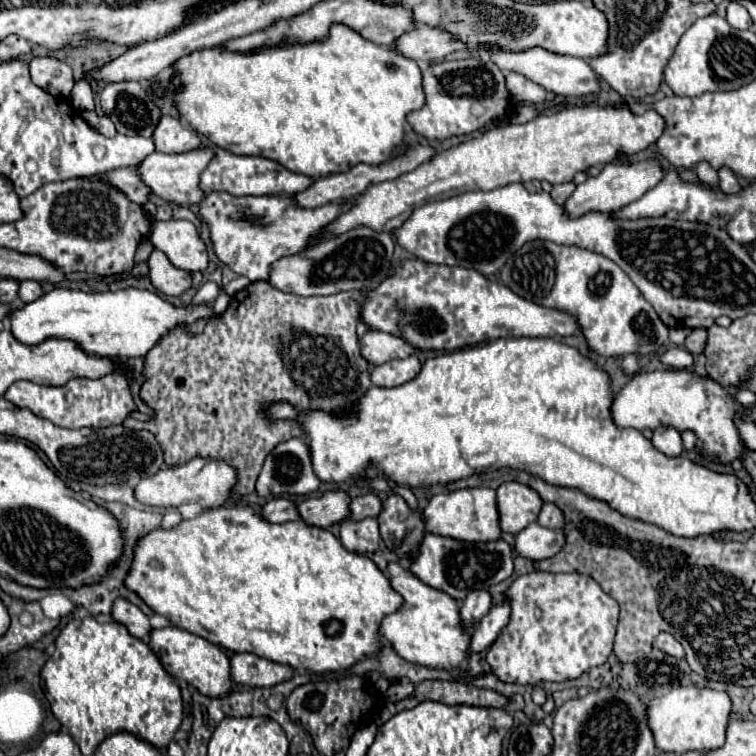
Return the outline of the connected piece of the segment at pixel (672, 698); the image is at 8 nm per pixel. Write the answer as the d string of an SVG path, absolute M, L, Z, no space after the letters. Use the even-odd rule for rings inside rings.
M675 687L667 695L647 701L647 725L653 733L659 751L683 755L685 751L711 751L725 743L725 727L729 723L731 701L729 695L715 689Z

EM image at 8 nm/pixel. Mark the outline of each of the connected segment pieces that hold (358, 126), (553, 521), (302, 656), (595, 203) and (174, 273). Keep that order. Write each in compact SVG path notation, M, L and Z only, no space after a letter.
M333 25L331 33L325 41L321 43L307 43L307 45L281 45L249 55L237 55L231 51L221 51L221 49L205 49L205 51L195 51L193 55L187 55L185 59L179 59L175 63L175 75L177 75L177 87L181 87L181 95L177 95L177 107L181 111L181 117L201 135L205 135L209 141L213 141L217 147L223 147L229 153L235 155L259 155L267 157L273 161L279 161L285 169L309 175L313 179L331 175L331 173L341 173L349 171L357 163L369 163L369 165L381 165L393 157L393 151L405 141L405 125L407 125L407 115L411 111L417 111L425 105L425 93L421 85L421 71L419 65L413 59L407 59L387 47L369 43L361 35L357 35L353 29L345 25Z
M543 503L537 523L541 527L549 527L549 529L561 529L563 527L563 519L561 519L561 509L555 503Z
M217 507L217 509L209 509L209 511L201 513L195 519L185 519L179 527L151 531L137 543L133 567L131 567L131 573L125 581L125 585L131 591L135 591L157 615L167 617L175 627L195 633L195 635L231 651L231 653L253 653L253 655L265 657L273 663L289 665L291 669L311 671L317 675L347 671L357 661L365 659L367 655L381 653L383 645L381 645L379 625L387 615L395 613L403 605L403 597L391 587L389 577L369 557L347 551L331 531L321 529L321 527L305 527L305 523L301 523L301 521L273 525L273 523L261 519L261 515L257 515L251 507Z
M657 159L637 161L637 163L631 163L631 165L623 165L623 163L613 161L613 163L607 163L597 177L589 177L585 183L579 183L575 187L573 195L565 201L563 209L567 211L567 215L571 219L583 217L591 211L611 213L611 211L625 207L625 203L637 201L641 195L645 195L645 191L655 187L661 179L663 179L663 167L661 167L661 161L657 161Z
M155 249L151 253L147 265L149 265L151 285L157 291L161 291L163 295L177 297L177 295L183 295L191 287L191 273L173 267L169 263L169 259L165 257L165 253L161 253L161 251Z

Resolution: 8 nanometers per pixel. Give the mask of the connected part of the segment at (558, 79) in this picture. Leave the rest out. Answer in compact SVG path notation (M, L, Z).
M535 47L533 51L525 51L525 53L509 53L509 51L495 51L493 61L497 63L497 67L501 71L515 71L525 75L527 79L539 83L541 87L545 87L547 91L553 91L561 97L583 97L589 93L599 93L601 85L599 85L599 75L591 69L591 65L585 59L579 57L567 57L567 55L553 55L541 47Z

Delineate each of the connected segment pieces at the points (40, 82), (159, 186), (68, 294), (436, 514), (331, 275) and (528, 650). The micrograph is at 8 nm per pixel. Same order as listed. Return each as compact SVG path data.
M33 57L29 61L31 81L55 97L67 97L73 89L73 71L67 63L53 57Z
M211 147L187 151L187 153L181 153L181 155L167 155L167 153L157 153L155 151L155 153L147 155L135 169L139 171L141 183L147 185L149 195L161 197L169 203L191 207L191 205L201 203L201 199L205 197L203 191L199 189L199 175L209 165L209 159L213 159L213 149Z
M137 287L119 291L85 293L73 289L51 289L39 299L13 309L9 315L11 333L23 345L39 345L49 337L75 341L79 349L99 357L145 357L149 347L177 325L191 325L201 317L209 317L211 307L175 307L163 301L157 293Z
M489 487L459 489L431 497L427 507L423 509L423 521L425 521L425 531L429 533L459 539L459 541L469 541L469 543L497 541L501 535L495 491Z
M357 227L337 239L321 241L301 253L277 259L269 269L269 283L283 293L295 295L333 295L337 291L375 289L389 271L393 271L393 237L375 233L369 227Z
M533 571L517 577L505 595L509 595L511 599L511 621L487 653L487 663L499 679L521 685L537 685L539 681L577 679L587 669L605 663L607 655L611 655L619 619L619 605L615 599L605 595L605 591L601 591L595 579L581 573L555 575Z

